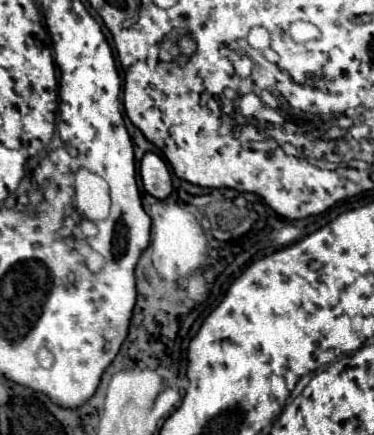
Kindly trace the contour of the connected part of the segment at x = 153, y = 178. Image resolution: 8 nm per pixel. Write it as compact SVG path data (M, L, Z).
M146 153L140 163L140 177L146 193L156 199L166 199L172 193L172 175L162 155Z

